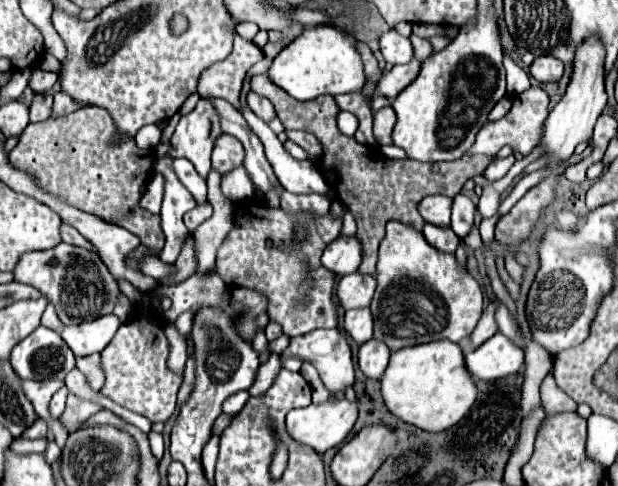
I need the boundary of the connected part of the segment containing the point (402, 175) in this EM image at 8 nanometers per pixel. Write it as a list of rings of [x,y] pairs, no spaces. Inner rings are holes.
[[[256,76],[252,78],[252,90],[256,94],[266,96],[284,124],[284,128],[298,128],[304,132],[310,132],[318,138],[322,144],[322,158],[318,160],[318,170],[326,178],[330,190],[336,194],[336,198],[352,212],[358,224],[356,238],[360,238],[362,246],[362,264],[358,268],[360,274],[374,274],[376,270],[376,256],[380,240],[384,238],[384,226],[388,220],[398,220],[404,224],[410,224],[418,232],[422,226],[422,216],[416,210],[418,202],[428,194],[444,194],[452,198],[458,194],[466,180],[478,176],[480,164],[490,164],[494,156],[482,156],[482,154],[464,154],[464,158],[458,158],[456,162],[408,162],[408,160],[390,160],[380,150],[374,150],[370,146],[358,144],[354,138],[344,136],[336,126],[336,114],[340,112],[334,98],[320,96],[312,102],[296,102],[290,94],[284,94],[278,86],[270,86],[268,76]]]

